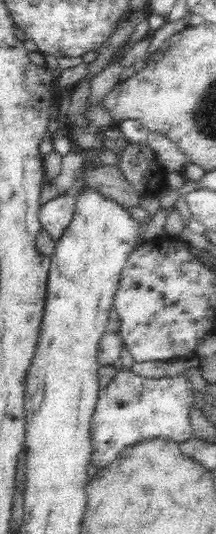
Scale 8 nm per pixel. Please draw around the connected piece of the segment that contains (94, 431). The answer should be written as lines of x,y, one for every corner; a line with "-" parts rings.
118,370
113,380
104,387
100,387
95,410
90,420
92,453
90,464
98,469
109,466
126,447
135,446
143,440
164,438
177,443
185,442
192,437
190,423
190,408
194,407
192,384
182,374
173,377
148,378
135,374
129,370

